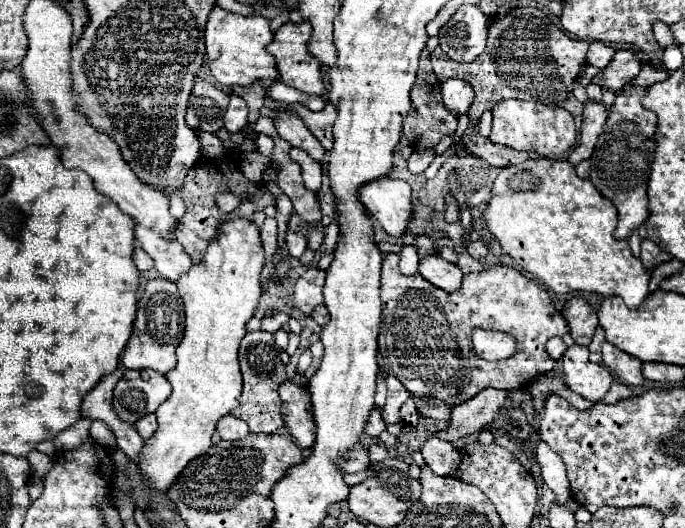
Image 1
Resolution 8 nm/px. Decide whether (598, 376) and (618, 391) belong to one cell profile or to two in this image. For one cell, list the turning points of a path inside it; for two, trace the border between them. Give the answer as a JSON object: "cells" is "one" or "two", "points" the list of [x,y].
{"cells":"two","points":[[601,401],[605,397],[605,394],[609,391],[609,388],[612,386],[612,383],[614,382],[615,378]]}

